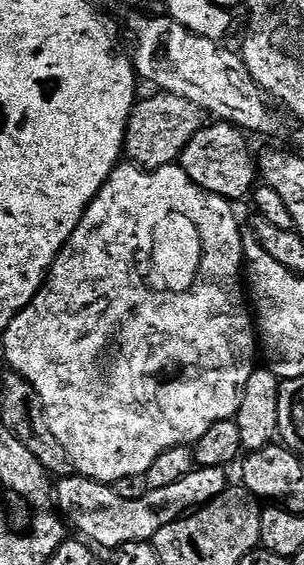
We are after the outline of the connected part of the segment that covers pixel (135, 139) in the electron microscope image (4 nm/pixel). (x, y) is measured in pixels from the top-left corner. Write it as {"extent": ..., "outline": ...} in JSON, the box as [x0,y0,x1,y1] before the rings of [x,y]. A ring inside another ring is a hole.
{"extent":[124,93,204,171],"outline":[[[153,93],[146,100],[135,102],[126,122],[126,145],[124,155],[136,167],[155,171],[161,167],[177,164],[182,158],[182,150],[196,137],[204,125],[204,112],[192,101],[165,93]]]}

